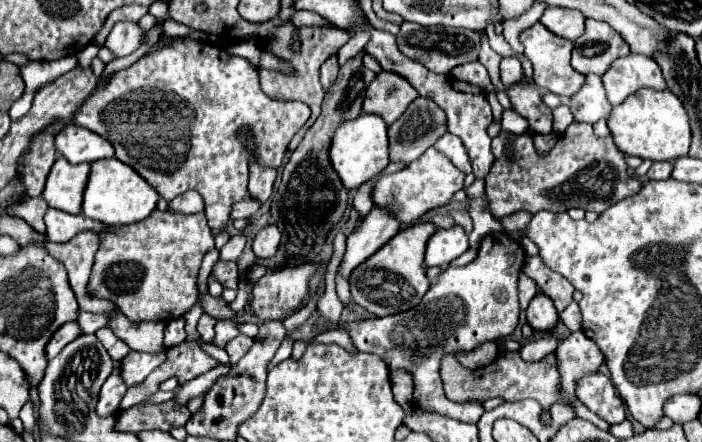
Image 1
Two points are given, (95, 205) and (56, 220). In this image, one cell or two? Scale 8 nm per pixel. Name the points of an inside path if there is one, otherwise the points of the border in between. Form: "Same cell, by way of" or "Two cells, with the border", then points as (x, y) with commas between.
Two cells, with the border (82, 213), (85, 216), (92, 218), (93, 220), (98, 220), (99, 222), (102, 222), (103, 224), (106, 224), (107, 226), (113, 228)

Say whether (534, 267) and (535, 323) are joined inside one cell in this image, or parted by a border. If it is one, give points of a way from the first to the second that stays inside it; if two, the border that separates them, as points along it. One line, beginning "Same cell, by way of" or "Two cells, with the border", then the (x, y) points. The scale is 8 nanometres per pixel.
Two cells, with the border (540, 293), (545, 294), (545, 296), (548, 296), (553, 301), (553, 304), (559, 313)

